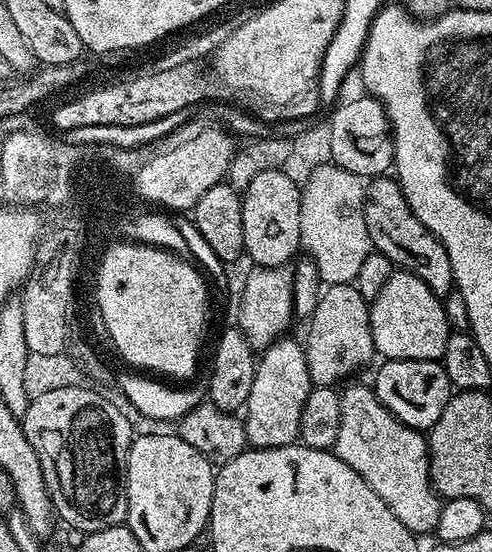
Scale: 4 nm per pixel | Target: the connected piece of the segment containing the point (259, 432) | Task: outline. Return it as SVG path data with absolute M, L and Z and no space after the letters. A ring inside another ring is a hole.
M291 335L273 341L259 354L254 383L250 383L248 402L242 410L248 445L253 449L269 449L297 444L302 407L306 407L306 399L313 387L307 369L305 346L299 340L296 342Z

